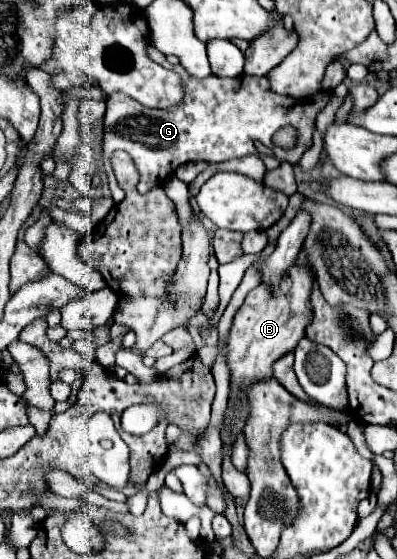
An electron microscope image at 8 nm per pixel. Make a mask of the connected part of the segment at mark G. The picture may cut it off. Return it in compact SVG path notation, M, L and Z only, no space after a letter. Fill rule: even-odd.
M181 66L183 84L187 84L187 98L177 108L155 110L139 104L137 100L113 92L107 96L107 112L105 112L105 136L103 136L103 162L107 166L105 174L109 180L111 196L115 202L123 200L123 190L113 184L113 170L109 158L115 150L125 150L139 174L141 180L137 184L139 194L147 194L153 186L163 184L181 164L207 160L207 162L227 162L233 158L241 158L247 154L257 154L255 140L263 142L267 148L275 148L275 156L259 154L267 170L279 166L279 162L295 164L303 156L305 148L311 146L311 136L315 130L315 116L329 102L329 92L317 92L309 102L293 100L291 96L277 96L265 78L259 76L237 76L237 78L219 78L207 76L197 80L187 74ZM293 126L297 130L297 142L293 148L281 148L273 142L277 130Z

